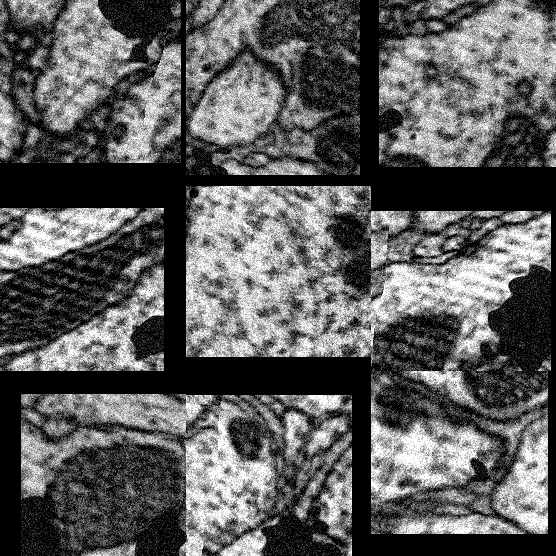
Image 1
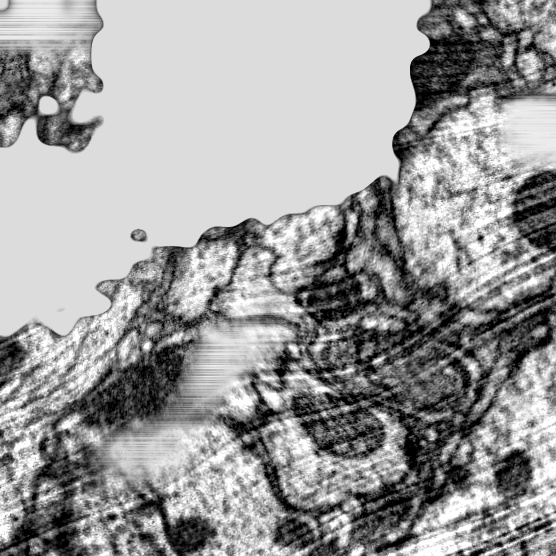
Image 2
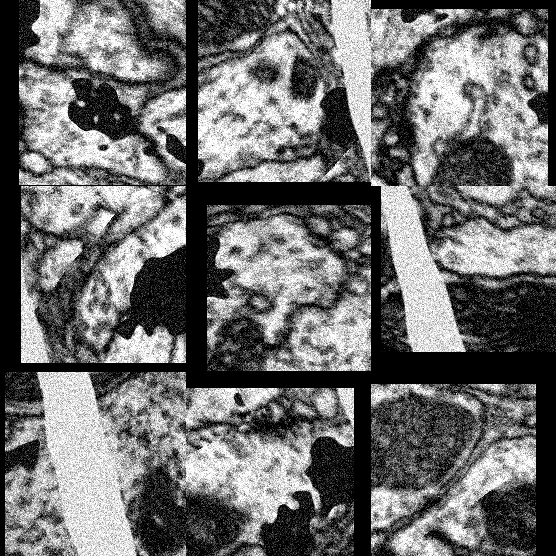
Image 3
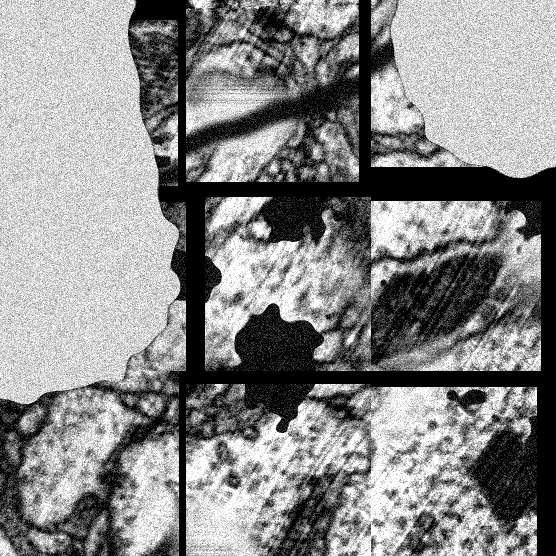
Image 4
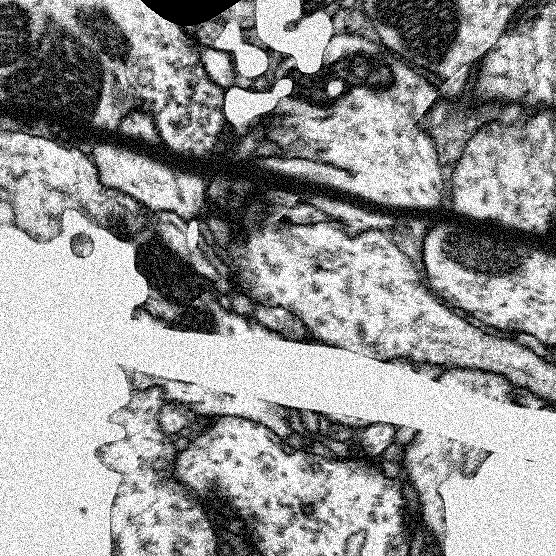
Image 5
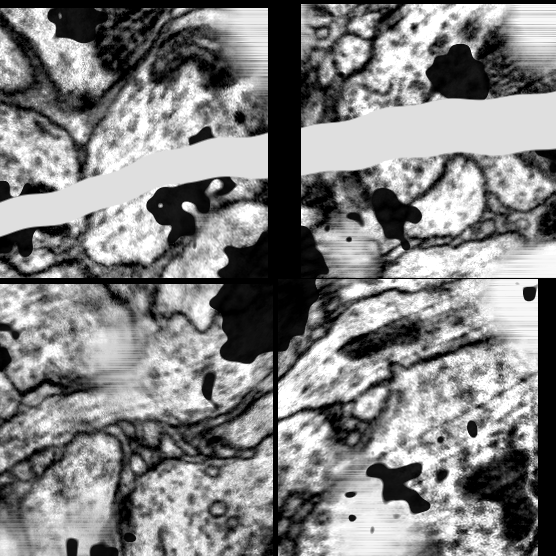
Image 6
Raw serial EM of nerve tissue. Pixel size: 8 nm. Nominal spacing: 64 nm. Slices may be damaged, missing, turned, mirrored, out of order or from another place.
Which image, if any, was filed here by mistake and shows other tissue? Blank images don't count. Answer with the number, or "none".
2

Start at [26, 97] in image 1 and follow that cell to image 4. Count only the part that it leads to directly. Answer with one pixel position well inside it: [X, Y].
[13, 446]

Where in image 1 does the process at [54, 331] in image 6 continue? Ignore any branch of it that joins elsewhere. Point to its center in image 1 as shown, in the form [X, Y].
[83, 508]

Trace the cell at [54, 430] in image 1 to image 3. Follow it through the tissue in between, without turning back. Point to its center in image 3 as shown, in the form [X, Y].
[35, 163]

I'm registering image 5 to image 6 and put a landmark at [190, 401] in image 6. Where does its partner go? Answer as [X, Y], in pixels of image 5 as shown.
[361, 317]

